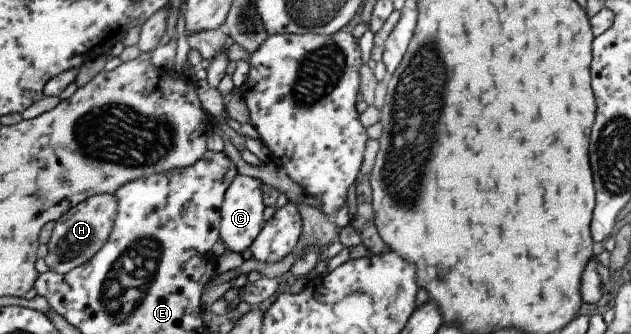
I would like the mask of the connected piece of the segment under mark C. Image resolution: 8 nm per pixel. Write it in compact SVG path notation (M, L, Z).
M237 174L225 190L219 210L219 237L225 250L240 254L250 247L251 242L262 228L265 221L261 218L264 208L261 202L261 184L254 177Z

